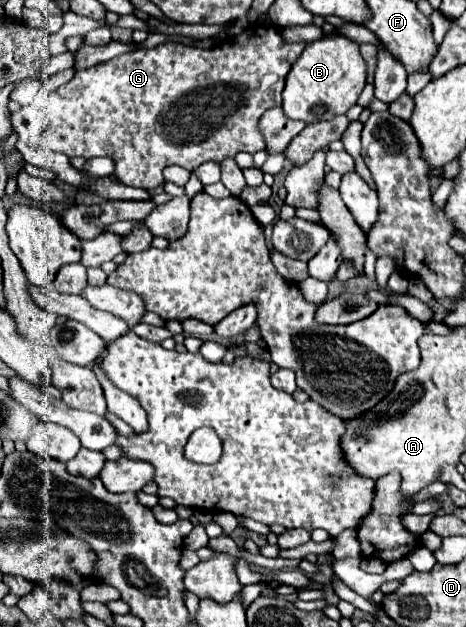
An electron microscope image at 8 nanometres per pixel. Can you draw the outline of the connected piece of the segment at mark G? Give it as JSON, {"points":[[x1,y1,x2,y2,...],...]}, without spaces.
{"points":[[251,24,249,28,245,28,239,36,231,38,229,42,223,42,219,46,213,46,213,48,195,48,195,46,183,46,183,44,175,44,175,42,165,42,161,46,155,46,151,50,135,50,135,52,129,52,129,54,123,54,123,56,117,56,109,62,101,62,97,66,91,66,91,68,85,68,85,70,75,70,75,76,69,84,61,86,57,91,50,95,48,105,46,109,41,111,39,115,39,107,31,107,31,102,34,96,32,88,29,88,25,92,25,102,20,104,22,108,25,108,25,125,30,127,34,133,34,145,25,149,24,152,61,152,69,158,75,158,75,156,83,156,83,158,93,158,93,156,109,156,115,160,115,176,127,184,127,186,137,186,137,188,145,188,145,190,151,190,151,188,157,188,163,184,163,168,165,166,171,166,171,164,179,164,187,170,195,170,199,168,203,162,207,160,217,160,221,162,223,158,227,156,235,156,237,152,249,152,249,154,255,154,259,150,265,148,265,142,263,142,263,136,257,132,257,122,259,118,263,116,265,110,273,108,273,106,281,106,281,92,283,92,283,86,285,86,285,76,289,72,289,68,293,66,293,62,299,58,299,54,303,52,303,48,307,46,309,42,287,42,283,32,277,28,277,26,263,26,263,24]]}

